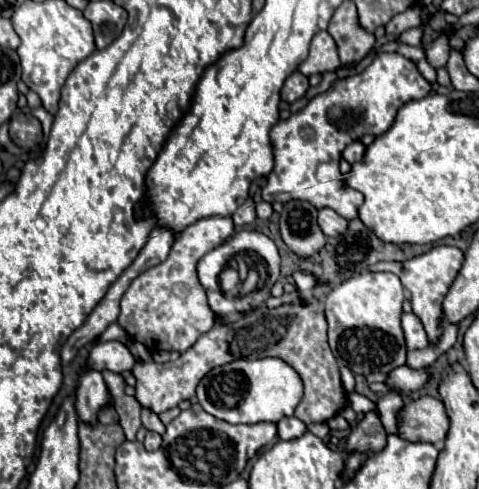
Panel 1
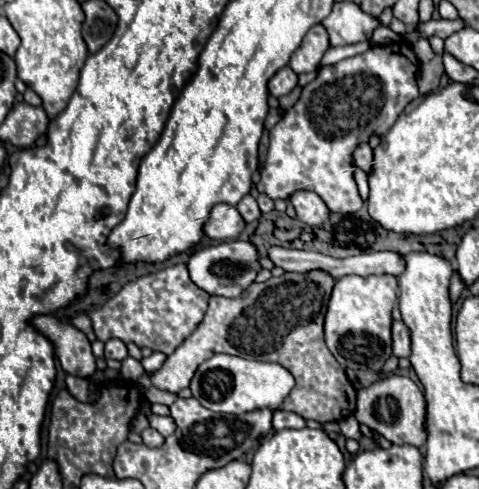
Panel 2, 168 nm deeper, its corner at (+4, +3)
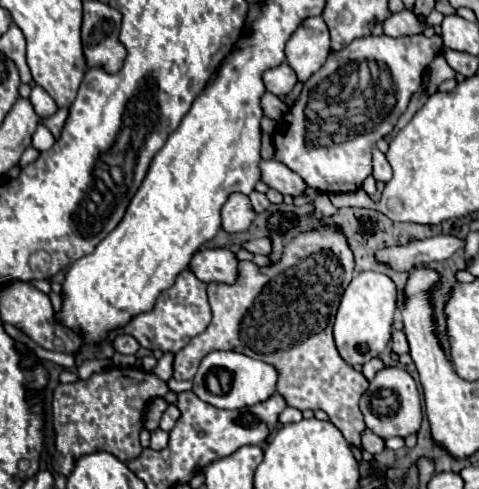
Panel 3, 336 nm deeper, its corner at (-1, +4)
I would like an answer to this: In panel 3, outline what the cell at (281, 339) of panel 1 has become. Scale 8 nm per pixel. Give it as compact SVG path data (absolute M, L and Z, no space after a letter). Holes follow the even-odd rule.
M323 224L319 228L295 234L283 250L279 262L269 266L257 266L255 262L239 262L237 264L237 280L233 284L209 284L209 304L213 312L213 320L207 330L195 336L183 350L175 354L173 378L175 380L193 380L201 360L207 352L213 350L233 350L241 352L249 358L263 360L271 364L277 374L277 392L285 398L285 402L293 408L305 410L325 410L329 420L343 432L345 440L361 450L361 434L365 430L363 414L359 410L359 398L367 390L369 382L357 370L353 370L337 352L333 342L333 322L337 314L337 306L341 302L341 294L349 286L355 270L355 258L341 230L333 224Z

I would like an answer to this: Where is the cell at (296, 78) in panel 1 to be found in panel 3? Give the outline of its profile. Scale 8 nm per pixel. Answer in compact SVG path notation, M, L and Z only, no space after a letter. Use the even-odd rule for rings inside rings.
M281 62L279 66L263 72L263 84L265 84L267 92L271 92L275 96L285 96L297 84L297 76L287 62Z

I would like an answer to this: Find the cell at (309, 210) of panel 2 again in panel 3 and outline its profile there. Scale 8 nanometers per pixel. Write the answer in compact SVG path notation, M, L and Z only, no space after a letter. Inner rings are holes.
M261 160L259 170L261 170L261 182L265 182L269 188L279 190L281 194L297 196L305 188L303 178L297 172L289 170L279 160Z

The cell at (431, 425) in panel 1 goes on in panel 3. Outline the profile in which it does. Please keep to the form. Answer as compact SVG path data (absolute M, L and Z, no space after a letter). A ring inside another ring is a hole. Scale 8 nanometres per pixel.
M403 368L379 370L375 378L371 380L367 392L361 396L361 412L365 416L367 428L381 438L393 438L393 436L405 438L409 434L415 434L423 418L421 396L419 396L415 380Z

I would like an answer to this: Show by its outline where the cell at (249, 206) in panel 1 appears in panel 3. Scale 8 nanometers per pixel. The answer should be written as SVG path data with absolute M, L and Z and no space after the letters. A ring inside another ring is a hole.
M253 190L253 192L249 194L249 198L251 198L251 204L253 204L255 212L259 212L259 214L271 208L271 202L267 200L267 196L265 196L265 194L261 194L261 192L257 192L257 190Z

